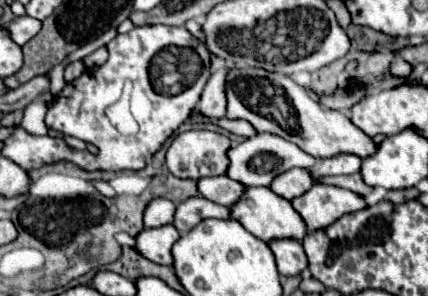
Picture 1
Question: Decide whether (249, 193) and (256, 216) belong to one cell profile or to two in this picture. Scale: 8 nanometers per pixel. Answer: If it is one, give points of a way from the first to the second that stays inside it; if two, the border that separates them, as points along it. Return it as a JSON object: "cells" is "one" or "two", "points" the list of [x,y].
{"cells":"one","points":[[263,207]]}

